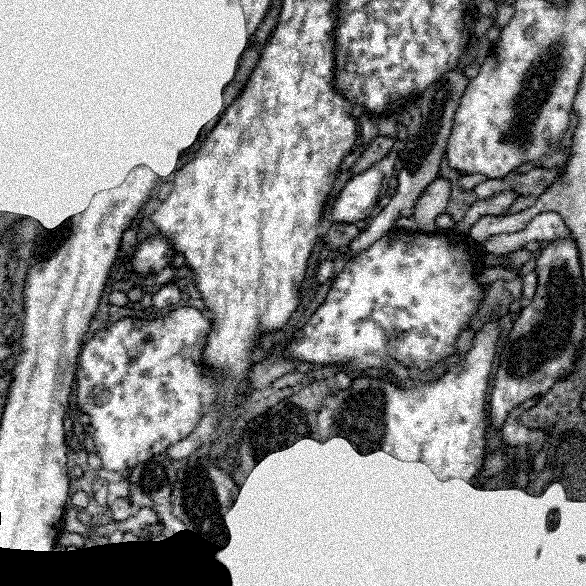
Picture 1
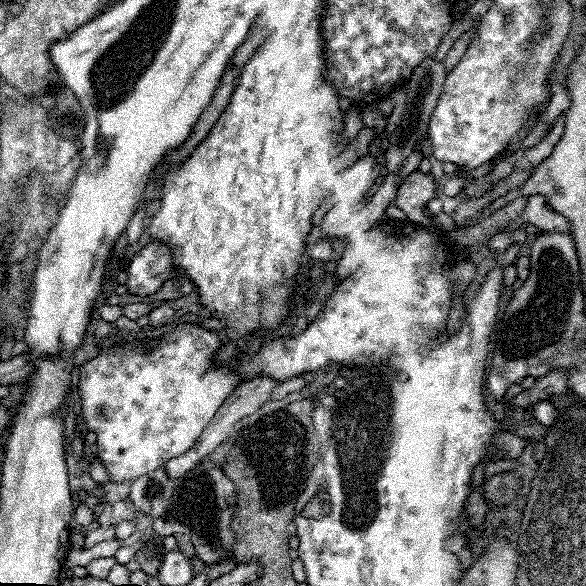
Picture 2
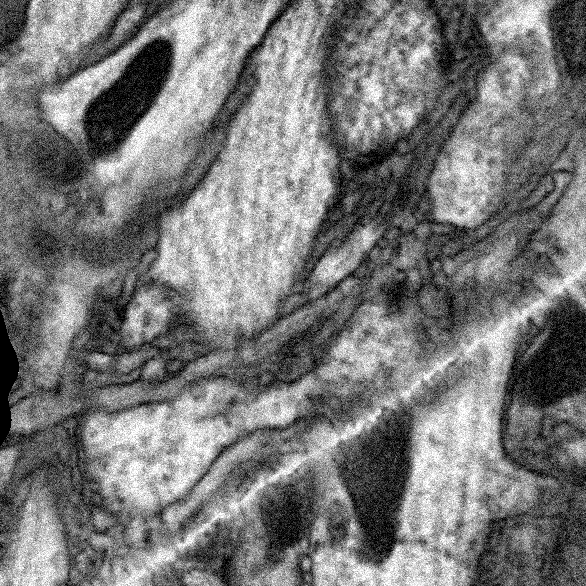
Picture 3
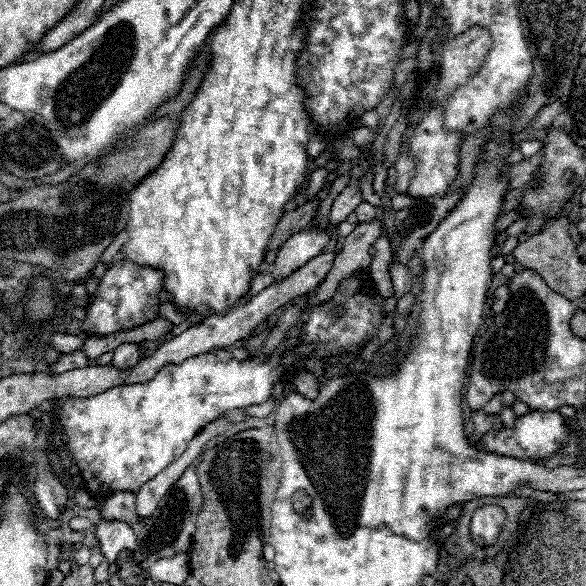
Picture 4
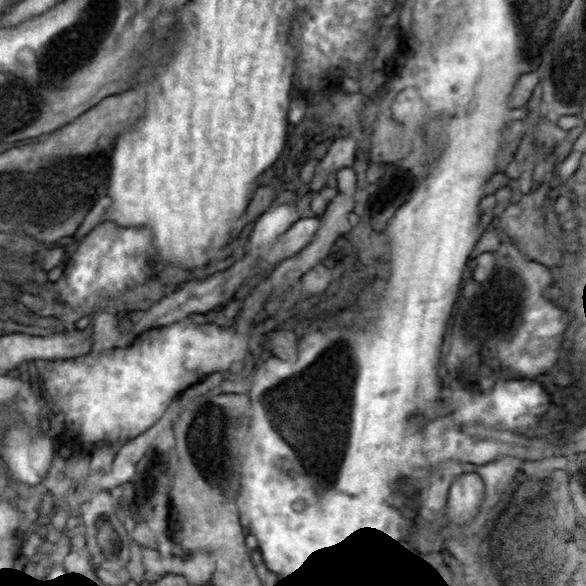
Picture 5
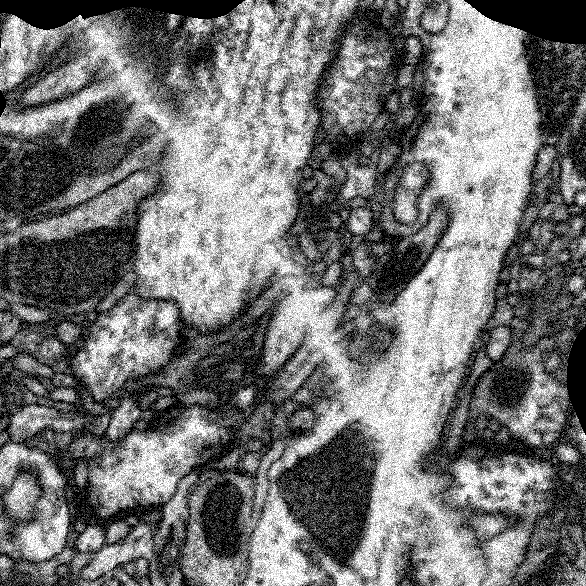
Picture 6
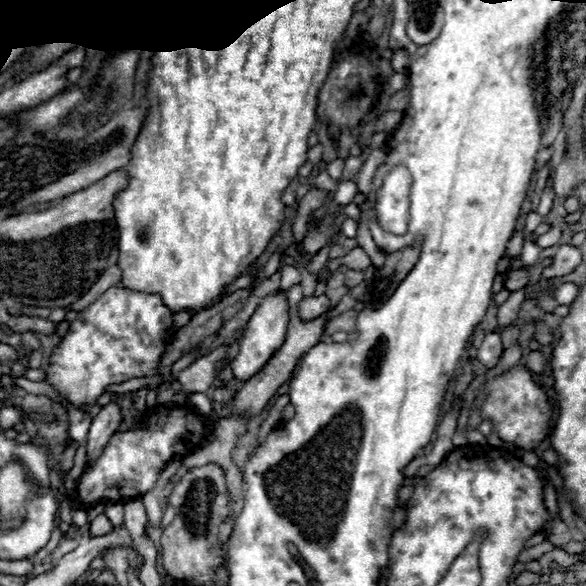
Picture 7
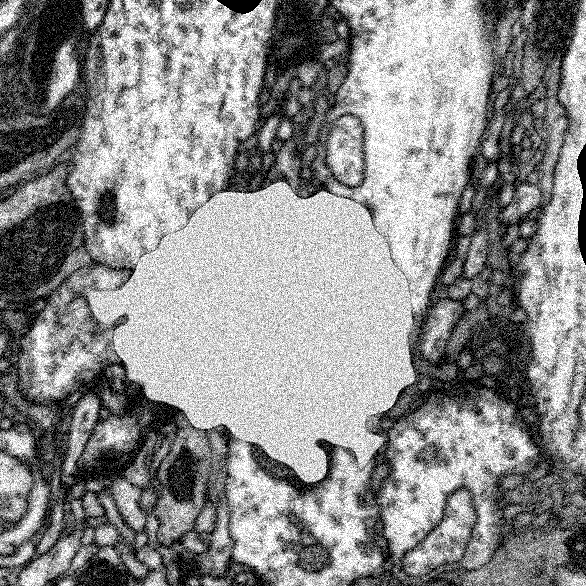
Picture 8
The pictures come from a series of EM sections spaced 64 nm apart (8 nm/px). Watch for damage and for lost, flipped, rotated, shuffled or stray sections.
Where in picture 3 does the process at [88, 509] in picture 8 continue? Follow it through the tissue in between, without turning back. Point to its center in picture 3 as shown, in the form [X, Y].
[148, 532]

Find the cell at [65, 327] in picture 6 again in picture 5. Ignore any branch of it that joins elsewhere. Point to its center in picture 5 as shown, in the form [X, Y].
[55, 258]

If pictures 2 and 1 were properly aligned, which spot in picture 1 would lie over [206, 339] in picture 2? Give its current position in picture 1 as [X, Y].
[209, 326]

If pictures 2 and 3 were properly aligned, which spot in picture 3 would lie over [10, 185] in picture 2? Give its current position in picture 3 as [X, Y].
[5, 235]

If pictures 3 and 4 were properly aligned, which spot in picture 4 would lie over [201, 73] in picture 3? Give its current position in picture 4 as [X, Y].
[165, 53]

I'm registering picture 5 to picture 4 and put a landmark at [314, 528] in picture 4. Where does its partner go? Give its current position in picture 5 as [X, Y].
[292, 494]

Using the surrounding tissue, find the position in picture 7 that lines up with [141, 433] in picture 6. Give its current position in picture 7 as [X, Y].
[123, 428]

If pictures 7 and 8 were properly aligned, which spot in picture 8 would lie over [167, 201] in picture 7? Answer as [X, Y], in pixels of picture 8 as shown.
[124, 177]

